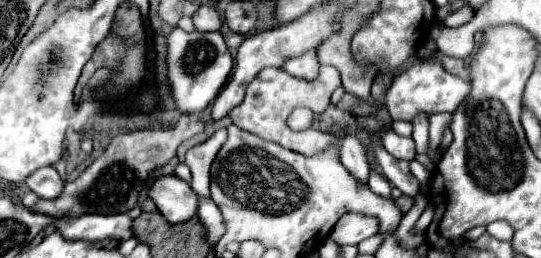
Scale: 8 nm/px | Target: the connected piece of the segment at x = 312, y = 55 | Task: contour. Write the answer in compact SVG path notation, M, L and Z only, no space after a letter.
M310 51L306 55L300 55L300 57L294 57L294 59L288 59L284 63L284 69L294 75L294 77L300 77L300 79L306 79L306 81L312 81L316 79L318 75L318 57L316 51Z

